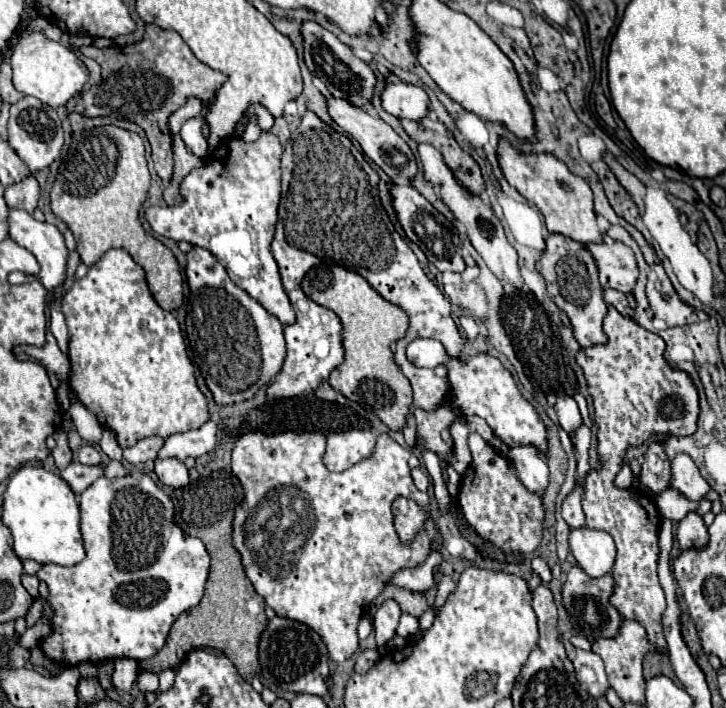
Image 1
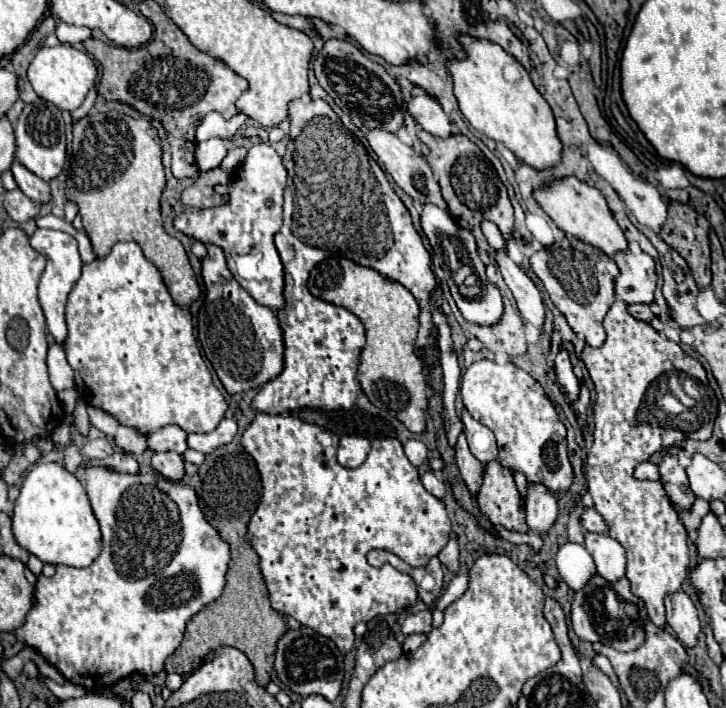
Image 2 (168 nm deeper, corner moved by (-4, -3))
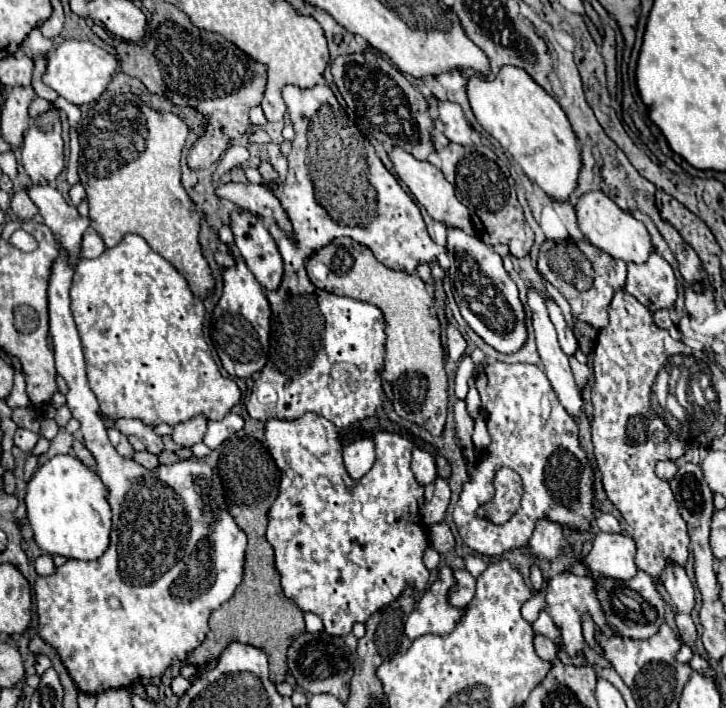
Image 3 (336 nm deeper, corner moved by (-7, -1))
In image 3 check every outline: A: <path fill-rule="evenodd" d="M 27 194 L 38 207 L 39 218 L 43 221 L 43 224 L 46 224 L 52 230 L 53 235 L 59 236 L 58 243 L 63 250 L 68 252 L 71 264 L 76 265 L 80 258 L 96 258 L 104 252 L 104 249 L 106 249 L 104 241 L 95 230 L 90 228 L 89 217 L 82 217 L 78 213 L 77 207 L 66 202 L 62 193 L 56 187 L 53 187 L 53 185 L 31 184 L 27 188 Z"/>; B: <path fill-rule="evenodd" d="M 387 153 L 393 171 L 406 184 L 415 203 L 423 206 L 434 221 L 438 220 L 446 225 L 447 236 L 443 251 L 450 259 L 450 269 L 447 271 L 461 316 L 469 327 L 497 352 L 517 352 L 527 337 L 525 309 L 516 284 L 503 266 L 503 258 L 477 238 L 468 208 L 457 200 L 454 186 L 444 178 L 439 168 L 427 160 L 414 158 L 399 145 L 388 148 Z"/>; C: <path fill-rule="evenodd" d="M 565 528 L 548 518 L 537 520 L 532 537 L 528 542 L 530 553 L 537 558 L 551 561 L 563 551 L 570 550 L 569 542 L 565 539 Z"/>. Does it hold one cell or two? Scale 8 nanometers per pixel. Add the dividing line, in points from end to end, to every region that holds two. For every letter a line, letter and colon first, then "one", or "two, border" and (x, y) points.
A: two, border (89, 227), (81, 237), (79, 244), (80, 257)
B: two, border (446, 225), (454, 225), (466, 233), (474, 235)
C: one

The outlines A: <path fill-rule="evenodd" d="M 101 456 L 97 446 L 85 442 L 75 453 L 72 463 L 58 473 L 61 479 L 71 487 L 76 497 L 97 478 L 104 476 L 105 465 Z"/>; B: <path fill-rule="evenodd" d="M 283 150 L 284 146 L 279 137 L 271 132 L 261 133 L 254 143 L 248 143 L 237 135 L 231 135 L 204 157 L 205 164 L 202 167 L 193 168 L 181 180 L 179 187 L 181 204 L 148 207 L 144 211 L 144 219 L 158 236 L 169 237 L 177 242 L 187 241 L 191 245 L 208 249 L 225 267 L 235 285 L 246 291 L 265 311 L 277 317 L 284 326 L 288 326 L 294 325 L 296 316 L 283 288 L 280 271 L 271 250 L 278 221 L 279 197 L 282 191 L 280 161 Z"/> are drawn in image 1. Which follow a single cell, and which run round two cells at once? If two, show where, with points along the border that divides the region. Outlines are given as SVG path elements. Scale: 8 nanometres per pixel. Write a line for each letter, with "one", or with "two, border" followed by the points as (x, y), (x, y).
A: two, border (74, 459), (83, 464), (102, 464)
B: one

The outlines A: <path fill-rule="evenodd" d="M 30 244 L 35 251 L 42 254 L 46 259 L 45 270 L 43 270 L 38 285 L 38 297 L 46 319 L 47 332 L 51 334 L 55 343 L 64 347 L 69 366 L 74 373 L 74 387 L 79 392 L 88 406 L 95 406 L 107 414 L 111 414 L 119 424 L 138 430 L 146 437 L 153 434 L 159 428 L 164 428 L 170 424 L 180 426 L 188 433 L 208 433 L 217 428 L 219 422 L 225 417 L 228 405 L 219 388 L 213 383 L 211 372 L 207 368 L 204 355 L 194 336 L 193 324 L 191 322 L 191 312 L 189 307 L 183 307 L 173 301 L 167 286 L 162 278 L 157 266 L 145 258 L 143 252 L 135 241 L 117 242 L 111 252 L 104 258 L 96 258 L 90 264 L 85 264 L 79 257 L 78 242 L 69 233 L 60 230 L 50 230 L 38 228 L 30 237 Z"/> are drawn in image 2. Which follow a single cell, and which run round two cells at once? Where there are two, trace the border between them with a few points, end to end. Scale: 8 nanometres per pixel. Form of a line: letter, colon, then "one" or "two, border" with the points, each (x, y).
A: two, border (83, 262), (80, 275), (68, 292), (64, 305), (67, 328), (64, 346)

